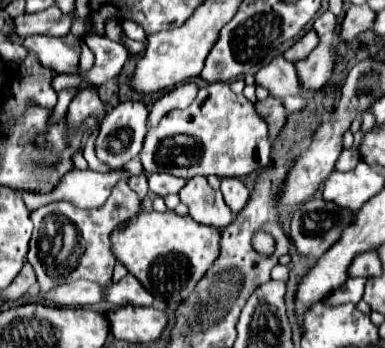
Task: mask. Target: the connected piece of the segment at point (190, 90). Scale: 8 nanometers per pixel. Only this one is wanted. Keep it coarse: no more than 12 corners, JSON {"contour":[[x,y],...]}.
{"contour":[[185,81],[153,103],[149,127],[169,111],[189,107],[199,91],[197,83]]}

